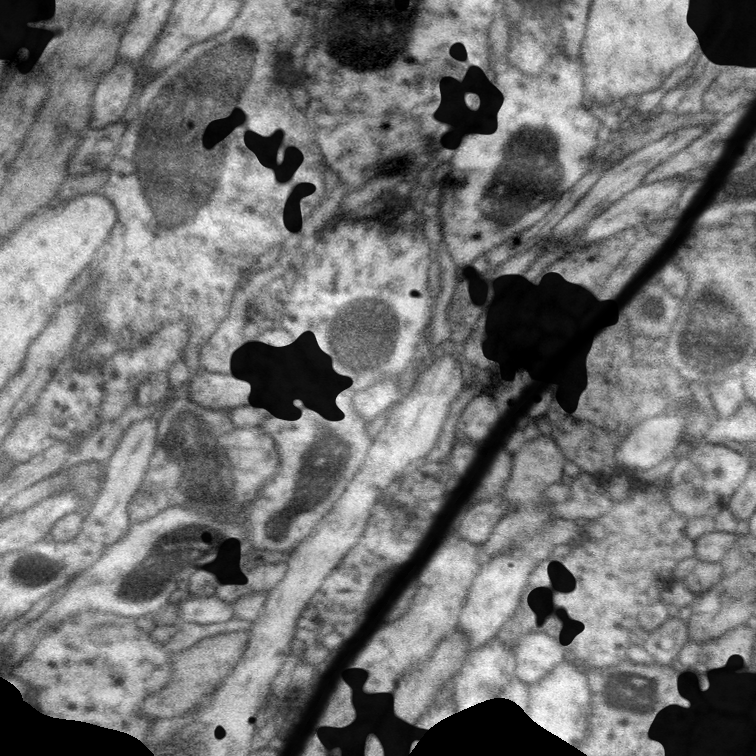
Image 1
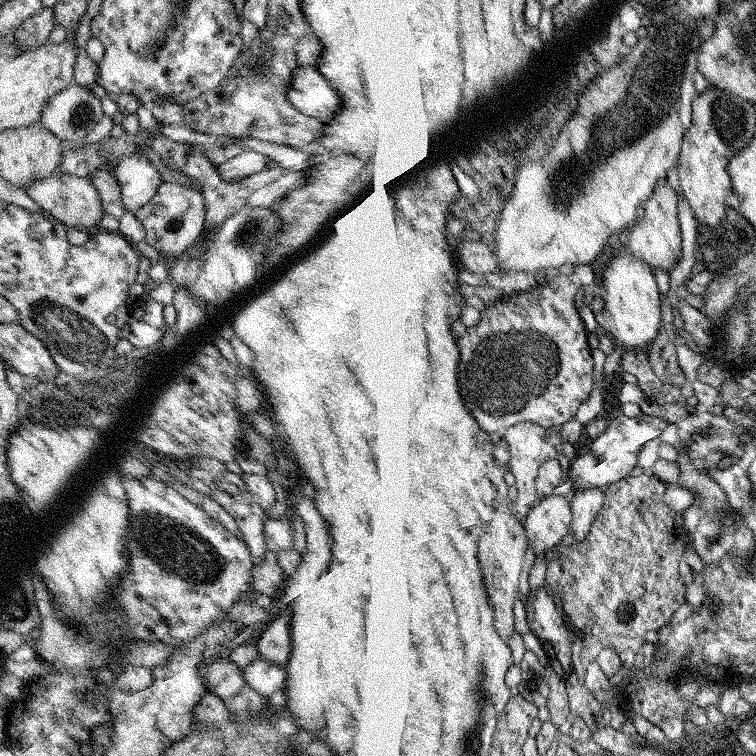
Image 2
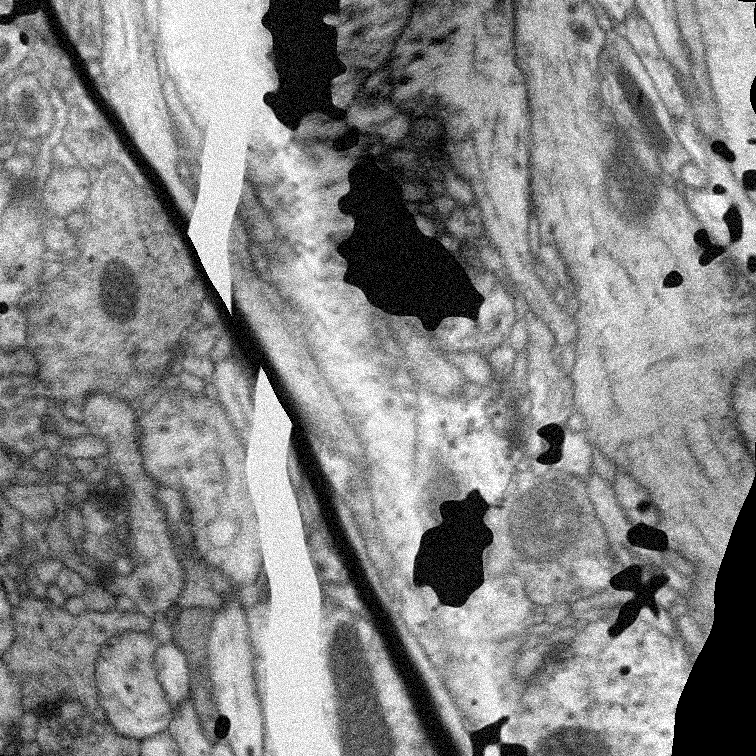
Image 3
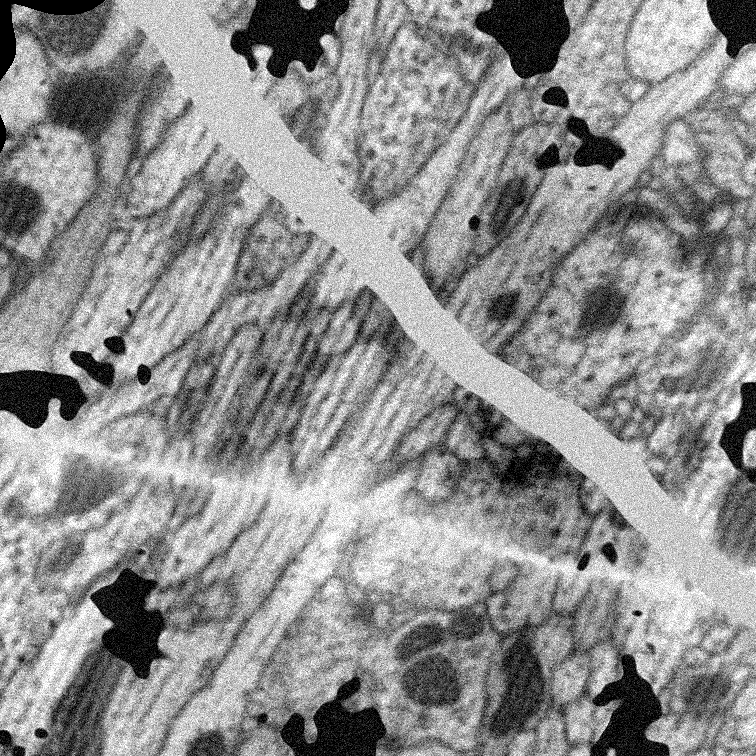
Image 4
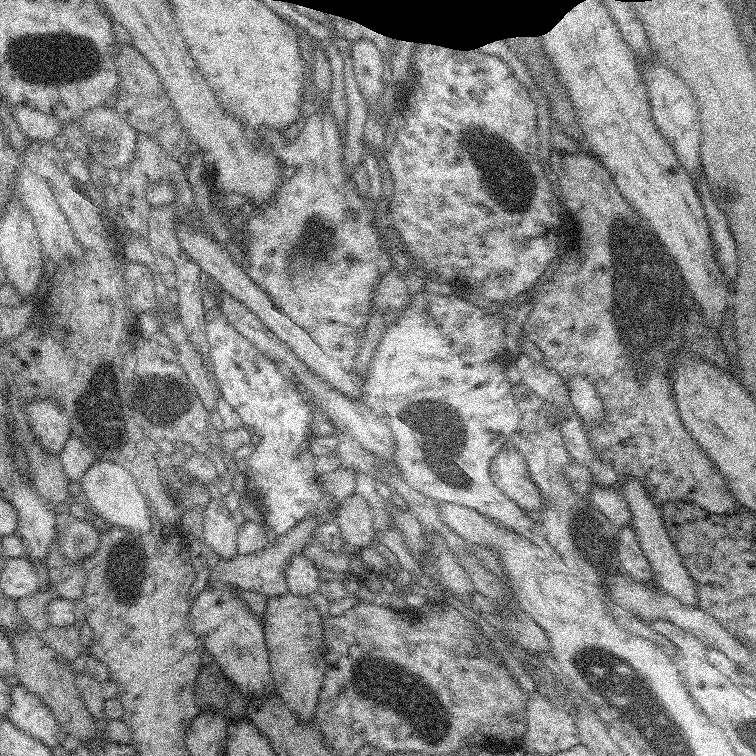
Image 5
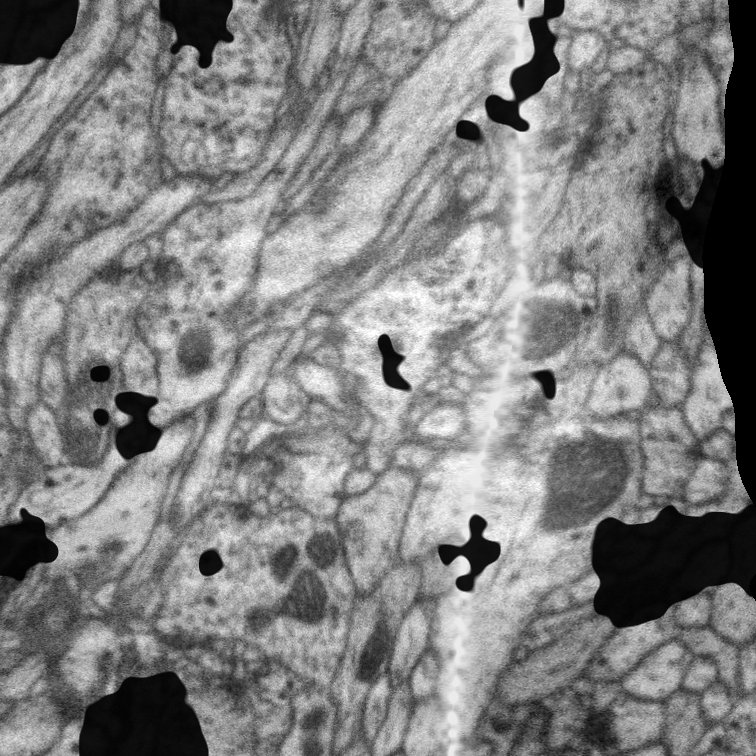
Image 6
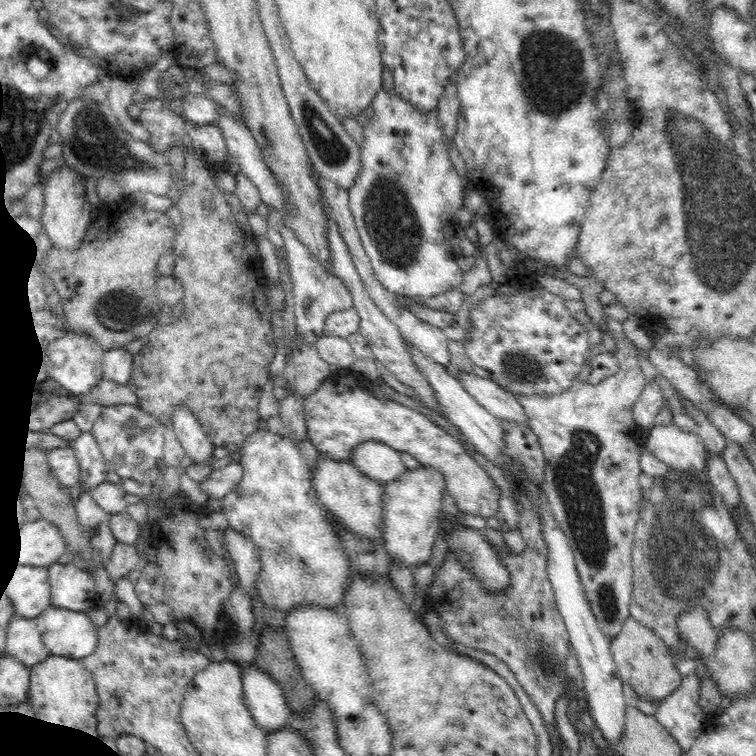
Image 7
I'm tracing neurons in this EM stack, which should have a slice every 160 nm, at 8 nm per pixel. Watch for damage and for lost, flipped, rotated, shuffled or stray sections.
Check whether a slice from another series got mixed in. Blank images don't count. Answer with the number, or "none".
2

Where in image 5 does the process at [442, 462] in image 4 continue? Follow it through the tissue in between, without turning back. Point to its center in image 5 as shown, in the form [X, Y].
[356, 520]

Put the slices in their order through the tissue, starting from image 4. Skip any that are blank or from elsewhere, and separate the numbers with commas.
4, 6, 5, 1, 7, 3

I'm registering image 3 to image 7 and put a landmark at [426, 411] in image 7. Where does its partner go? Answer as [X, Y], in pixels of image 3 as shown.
[315, 372]

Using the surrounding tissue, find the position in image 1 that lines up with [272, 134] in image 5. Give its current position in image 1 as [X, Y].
[616, 71]

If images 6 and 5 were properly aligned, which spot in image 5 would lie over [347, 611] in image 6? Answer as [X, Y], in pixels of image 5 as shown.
[319, 707]

